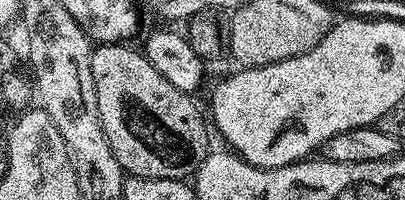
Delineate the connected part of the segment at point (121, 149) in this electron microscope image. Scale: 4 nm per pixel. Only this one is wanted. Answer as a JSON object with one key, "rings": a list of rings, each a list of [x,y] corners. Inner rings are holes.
{"rings":[[[128,44],[97,45],[92,52],[92,75],[94,76],[94,96],[98,100],[98,116],[102,120],[102,132],[106,132],[106,144],[110,144],[110,152],[114,152],[114,160],[118,160],[125,175],[133,178],[179,178],[181,180],[195,175],[198,167],[204,162],[204,157],[210,152],[210,146],[208,146],[210,126],[205,115],[204,118],[200,115],[200,110],[196,107],[195,102],[197,99],[193,95],[174,88],[174,84],[170,84],[170,80],[166,80],[166,76],[162,76],[162,72],[158,72],[154,64],[150,64],[150,60],[143,52],[139,49],[131,50]]]}

